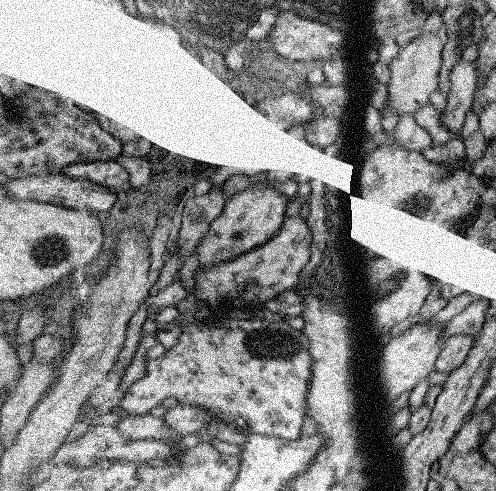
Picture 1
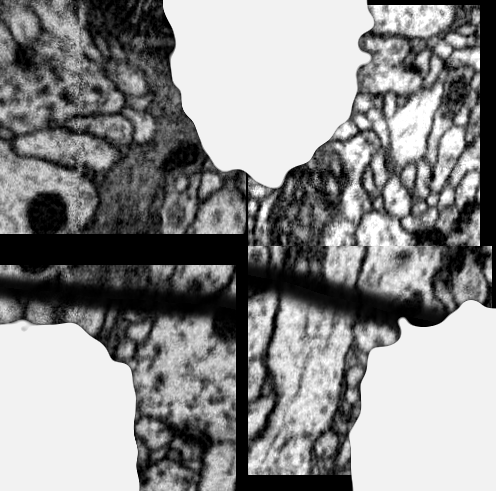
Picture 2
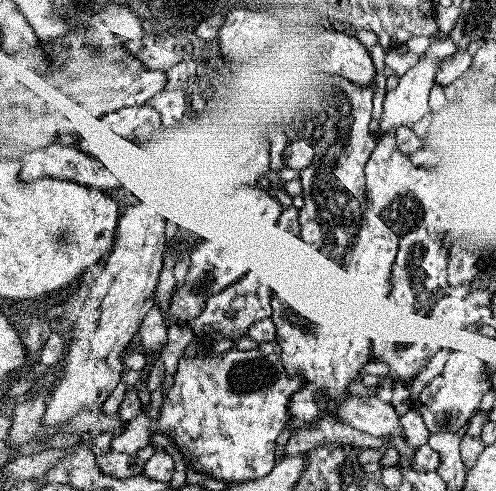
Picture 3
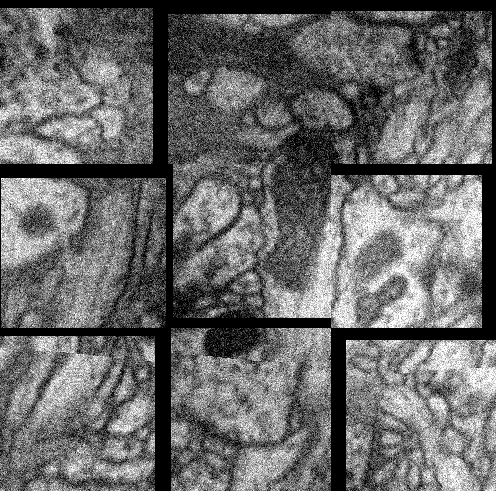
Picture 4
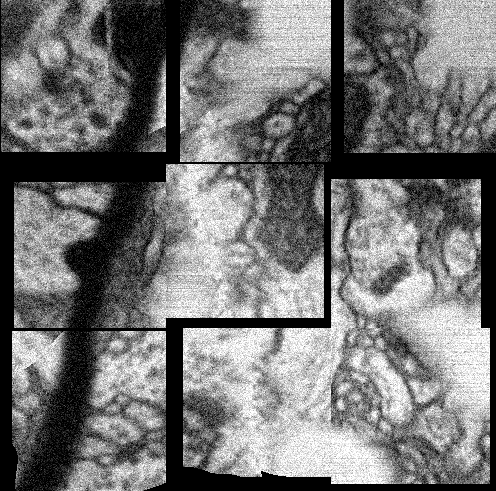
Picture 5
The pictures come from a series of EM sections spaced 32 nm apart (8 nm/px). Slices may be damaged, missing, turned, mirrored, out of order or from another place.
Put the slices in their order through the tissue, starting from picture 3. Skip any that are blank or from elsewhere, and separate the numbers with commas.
3, 4, 1, 2, 5

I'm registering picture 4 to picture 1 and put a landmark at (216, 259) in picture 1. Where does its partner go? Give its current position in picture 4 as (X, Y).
(187, 243)

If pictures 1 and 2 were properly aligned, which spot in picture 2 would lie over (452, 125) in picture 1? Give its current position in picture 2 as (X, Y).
(431, 192)

